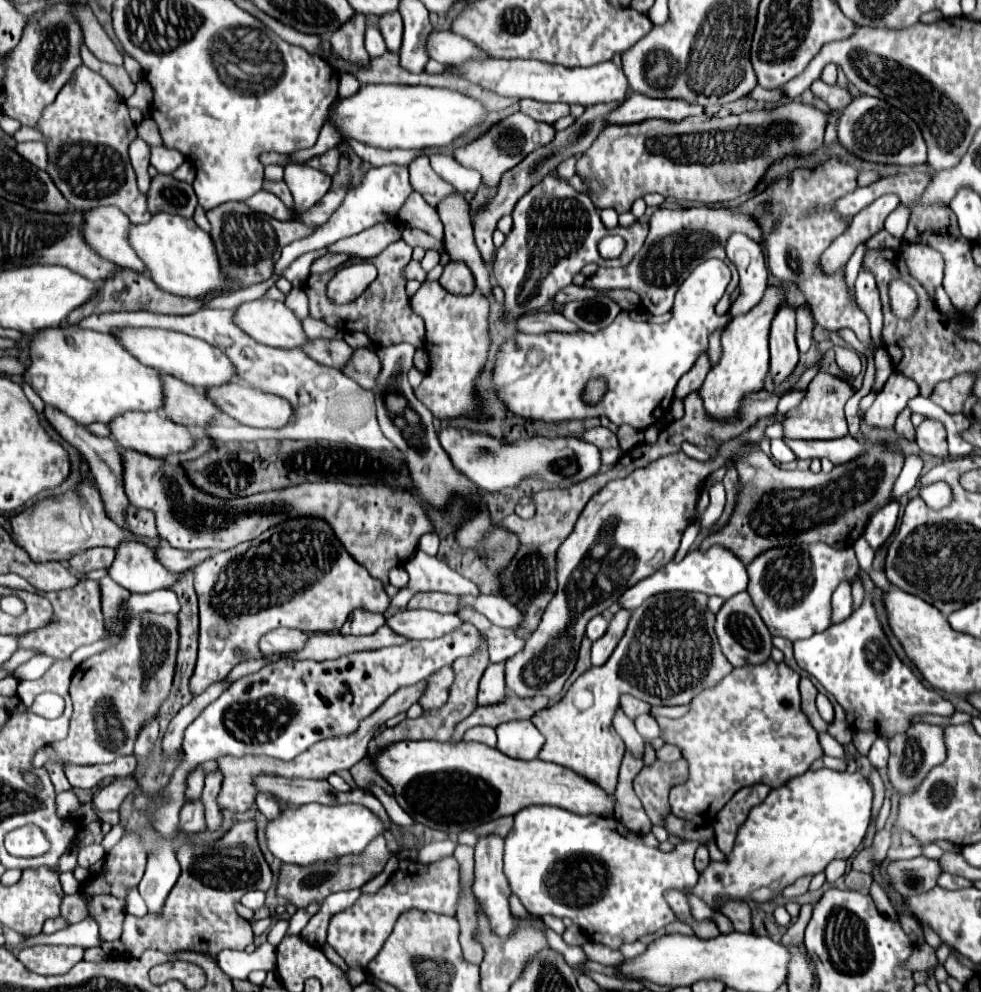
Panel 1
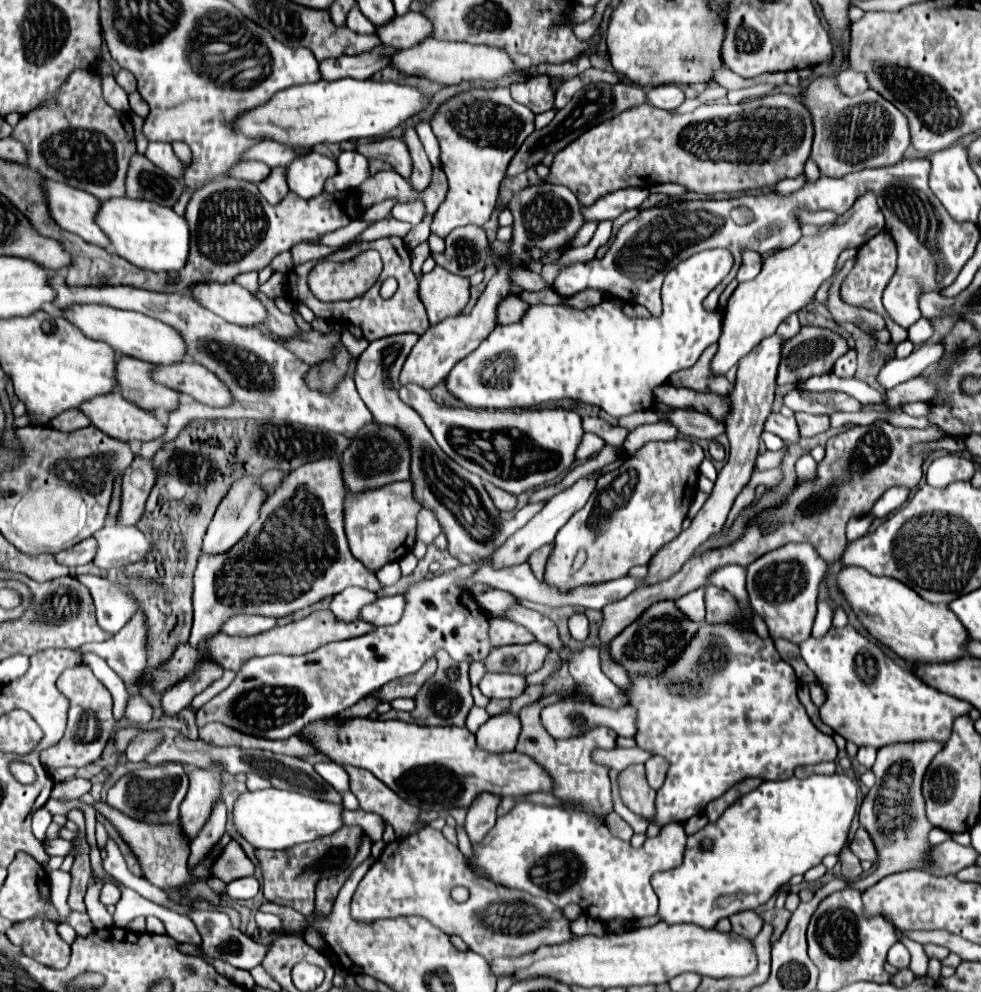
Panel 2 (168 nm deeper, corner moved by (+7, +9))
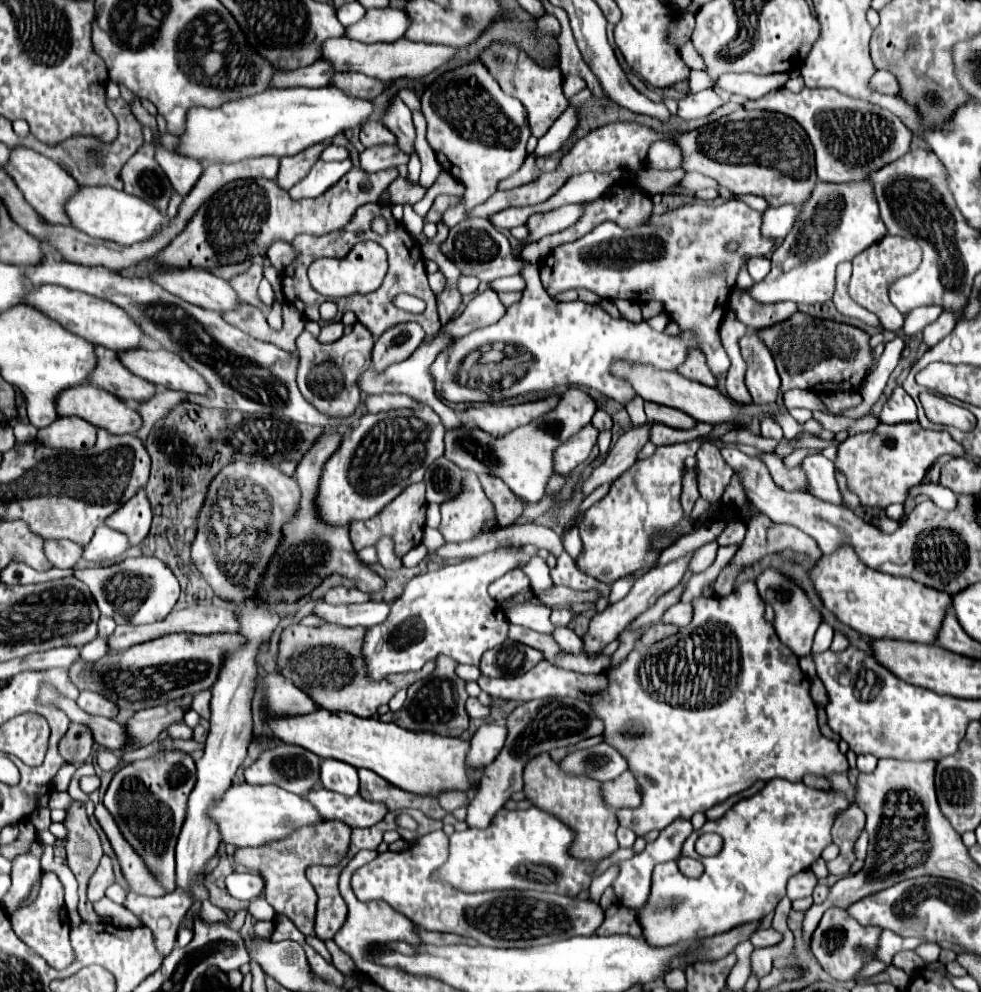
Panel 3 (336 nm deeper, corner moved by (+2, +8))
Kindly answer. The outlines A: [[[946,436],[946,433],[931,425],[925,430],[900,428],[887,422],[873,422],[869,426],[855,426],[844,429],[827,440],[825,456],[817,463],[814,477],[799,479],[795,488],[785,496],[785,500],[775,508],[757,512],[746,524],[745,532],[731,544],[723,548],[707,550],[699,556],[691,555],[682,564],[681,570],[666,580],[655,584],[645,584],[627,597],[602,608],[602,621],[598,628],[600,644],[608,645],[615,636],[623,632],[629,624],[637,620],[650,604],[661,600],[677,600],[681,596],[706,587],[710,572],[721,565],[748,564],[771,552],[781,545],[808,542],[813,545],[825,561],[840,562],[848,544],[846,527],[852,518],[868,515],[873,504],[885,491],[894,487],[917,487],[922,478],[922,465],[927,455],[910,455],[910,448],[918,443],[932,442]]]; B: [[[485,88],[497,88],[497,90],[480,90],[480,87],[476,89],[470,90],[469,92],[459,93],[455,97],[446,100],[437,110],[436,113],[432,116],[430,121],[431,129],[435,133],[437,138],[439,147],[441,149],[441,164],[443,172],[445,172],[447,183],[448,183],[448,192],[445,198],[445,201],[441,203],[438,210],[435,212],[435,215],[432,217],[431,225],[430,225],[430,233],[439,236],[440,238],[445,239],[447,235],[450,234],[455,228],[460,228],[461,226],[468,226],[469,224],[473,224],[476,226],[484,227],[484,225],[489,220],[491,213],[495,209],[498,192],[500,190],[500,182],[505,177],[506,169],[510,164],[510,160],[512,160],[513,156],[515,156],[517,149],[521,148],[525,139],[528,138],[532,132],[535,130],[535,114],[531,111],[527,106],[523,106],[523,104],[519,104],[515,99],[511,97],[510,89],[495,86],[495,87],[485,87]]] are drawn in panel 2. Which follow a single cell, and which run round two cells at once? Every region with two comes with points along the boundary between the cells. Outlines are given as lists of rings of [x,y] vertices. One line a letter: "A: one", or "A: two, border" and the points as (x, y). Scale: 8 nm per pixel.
A: one
B: one

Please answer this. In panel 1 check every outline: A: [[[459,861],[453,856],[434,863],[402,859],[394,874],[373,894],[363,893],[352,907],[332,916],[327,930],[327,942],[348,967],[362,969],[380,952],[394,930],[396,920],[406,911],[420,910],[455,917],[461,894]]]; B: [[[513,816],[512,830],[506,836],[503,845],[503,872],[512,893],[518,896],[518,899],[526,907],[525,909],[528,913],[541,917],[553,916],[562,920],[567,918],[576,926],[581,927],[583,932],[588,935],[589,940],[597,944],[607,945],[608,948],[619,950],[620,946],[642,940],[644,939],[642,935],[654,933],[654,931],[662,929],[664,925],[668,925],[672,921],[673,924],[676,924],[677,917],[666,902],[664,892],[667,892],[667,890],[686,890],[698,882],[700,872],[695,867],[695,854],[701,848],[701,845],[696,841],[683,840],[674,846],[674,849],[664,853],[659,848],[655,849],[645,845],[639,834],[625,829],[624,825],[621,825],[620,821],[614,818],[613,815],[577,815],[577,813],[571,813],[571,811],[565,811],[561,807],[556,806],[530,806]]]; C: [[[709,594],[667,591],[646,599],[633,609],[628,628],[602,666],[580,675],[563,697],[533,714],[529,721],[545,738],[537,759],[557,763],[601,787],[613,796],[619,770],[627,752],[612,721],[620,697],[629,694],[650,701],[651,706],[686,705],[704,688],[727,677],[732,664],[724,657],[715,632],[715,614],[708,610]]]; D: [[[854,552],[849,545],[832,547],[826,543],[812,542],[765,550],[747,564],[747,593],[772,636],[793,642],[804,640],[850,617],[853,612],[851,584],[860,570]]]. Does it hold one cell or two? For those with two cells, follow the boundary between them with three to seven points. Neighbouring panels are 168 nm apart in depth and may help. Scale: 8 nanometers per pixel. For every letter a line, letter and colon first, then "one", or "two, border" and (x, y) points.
A: one
B: one
C: one
D: two, border (851, 581), (848, 579), (843, 580), (831, 594), (831, 624)

